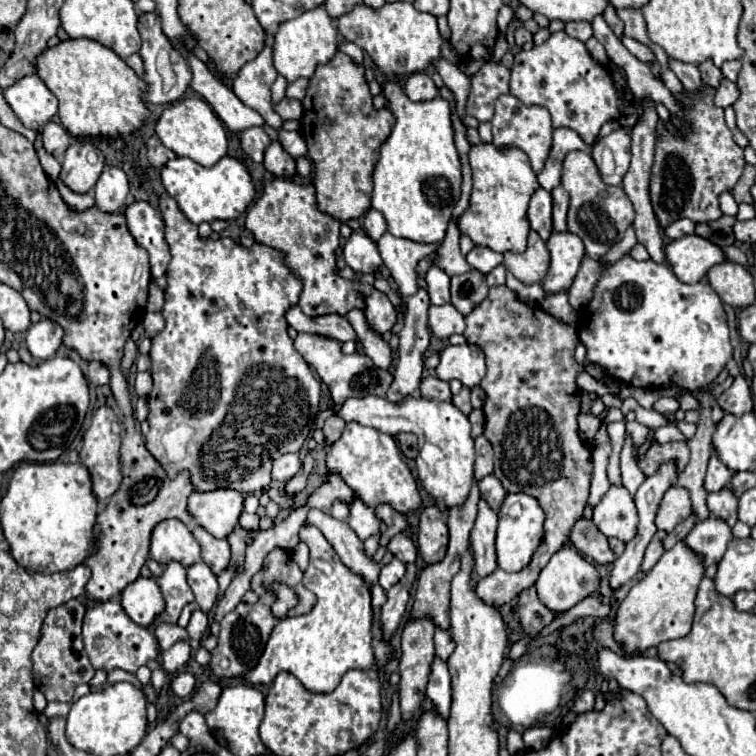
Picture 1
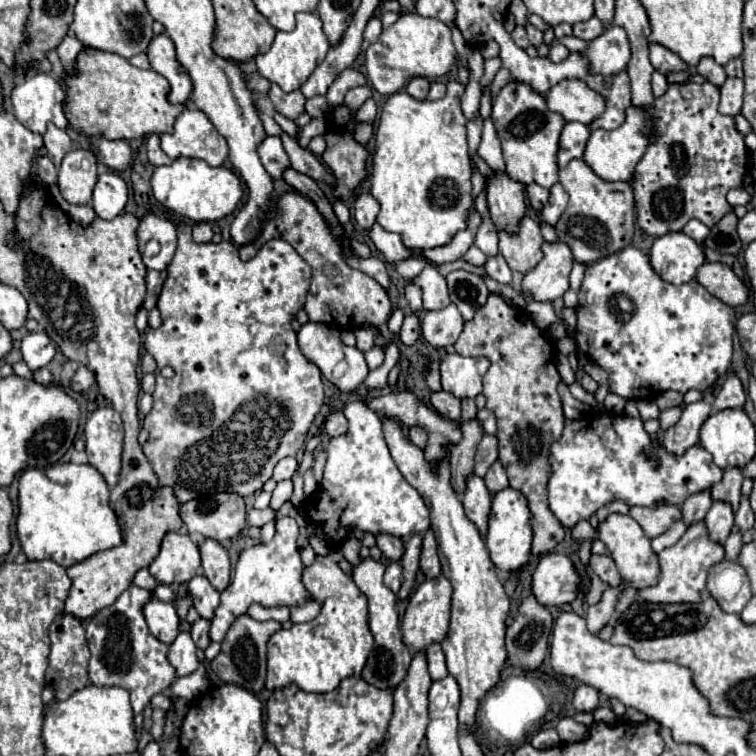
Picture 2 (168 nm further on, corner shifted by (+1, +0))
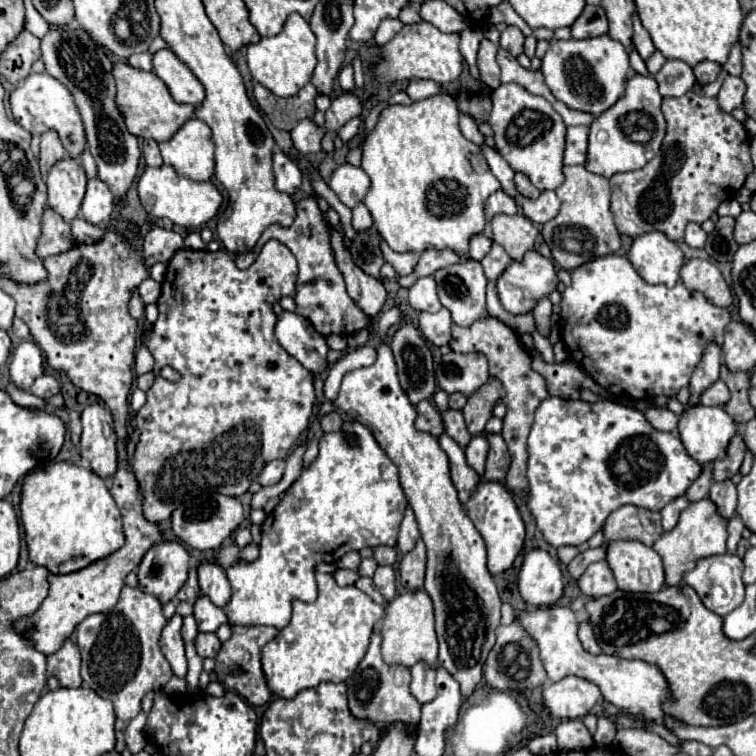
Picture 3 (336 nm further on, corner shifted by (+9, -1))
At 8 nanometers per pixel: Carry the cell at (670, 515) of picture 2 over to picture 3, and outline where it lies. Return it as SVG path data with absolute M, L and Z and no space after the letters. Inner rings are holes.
M626 504L610 514L604 524L604 544L610 540L640 540L652 546L658 536L662 536L660 512L652 512L640 506Z

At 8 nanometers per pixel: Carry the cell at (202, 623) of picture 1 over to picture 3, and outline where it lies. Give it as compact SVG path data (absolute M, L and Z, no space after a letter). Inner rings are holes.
M200 632L196 636L196 652L202 658L214 658L214 654L220 648L220 640L212 632Z

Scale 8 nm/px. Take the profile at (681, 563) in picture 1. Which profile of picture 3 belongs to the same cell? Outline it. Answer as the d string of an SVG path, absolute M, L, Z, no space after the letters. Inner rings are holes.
M710 500L690 504L680 514L680 520L678 520L676 528L670 530L670 532L664 532L652 546L664 562L666 586L674 586L674 588L680 590L684 586L686 570L692 570L698 564L698 560L726 552L726 538L728 538L726 520L720 518L720 514L716 512L716 506Z

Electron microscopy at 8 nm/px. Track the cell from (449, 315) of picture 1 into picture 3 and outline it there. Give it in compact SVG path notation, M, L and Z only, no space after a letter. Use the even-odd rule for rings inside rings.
M446 308L430 314L430 312L420 312L420 330L428 342L434 346L444 346L450 340L450 326L452 326L452 316Z

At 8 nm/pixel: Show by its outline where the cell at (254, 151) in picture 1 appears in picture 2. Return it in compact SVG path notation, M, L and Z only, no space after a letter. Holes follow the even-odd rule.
M266 137L258 145L258 155L260 155L264 169L274 179L282 179L282 173L286 169L290 169L290 159L288 159L288 155L282 147L282 141L278 137Z

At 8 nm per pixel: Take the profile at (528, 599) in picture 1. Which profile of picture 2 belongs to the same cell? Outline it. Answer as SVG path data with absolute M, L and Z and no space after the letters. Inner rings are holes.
M534 595L526 597L518 609L518 617L506 629L508 663L512 667L522 667L524 671L538 669L548 653L550 631L550 611L540 605Z

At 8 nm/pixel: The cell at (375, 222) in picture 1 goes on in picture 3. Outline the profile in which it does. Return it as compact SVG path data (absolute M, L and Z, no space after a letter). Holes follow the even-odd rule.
M342 164L340 168L334 170L330 178L330 188L336 192L342 204L346 204L348 208L354 208L366 198L370 190L370 178L360 166Z

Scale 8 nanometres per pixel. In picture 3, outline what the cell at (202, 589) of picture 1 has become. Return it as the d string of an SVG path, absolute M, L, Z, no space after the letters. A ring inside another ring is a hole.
M200 596L194 602L194 618L198 622L200 632L216 632L222 624L228 622L228 616L224 614L224 610L212 604L208 596Z

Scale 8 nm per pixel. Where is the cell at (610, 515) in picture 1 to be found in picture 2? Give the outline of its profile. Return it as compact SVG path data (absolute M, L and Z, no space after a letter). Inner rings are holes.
M612 513L604 523L600 523L596 539L604 541L606 547L610 549L610 557L614 559L626 587L634 587L640 591L640 589L646 589L646 587L652 587L658 583L658 575L660 575L658 555L652 551L650 539L644 535L642 527L632 517Z

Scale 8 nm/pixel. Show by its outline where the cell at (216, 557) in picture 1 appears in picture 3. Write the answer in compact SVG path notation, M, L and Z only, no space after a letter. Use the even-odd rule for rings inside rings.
M202 562L198 566L198 582L202 594L206 594L216 606L224 606L230 600L230 582L218 564Z

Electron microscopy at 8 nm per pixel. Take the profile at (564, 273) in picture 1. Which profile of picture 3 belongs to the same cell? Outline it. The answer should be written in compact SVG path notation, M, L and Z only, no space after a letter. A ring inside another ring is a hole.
M530 250L524 254L522 262L512 262L504 274L496 280L496 288L498 288L498 296L502 306L512 312L512 314L528 314L538 300L550 296L558 286L558 278L556 278L556 266L550 258L544 258L540 252Z

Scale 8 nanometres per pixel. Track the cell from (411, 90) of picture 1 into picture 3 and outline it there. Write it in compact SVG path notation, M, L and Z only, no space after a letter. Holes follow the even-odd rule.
M410 80L408 88L406 88L406 94L412 100L426 100L428 96L434 96L438 92L440 92L440 86L430 80Z

